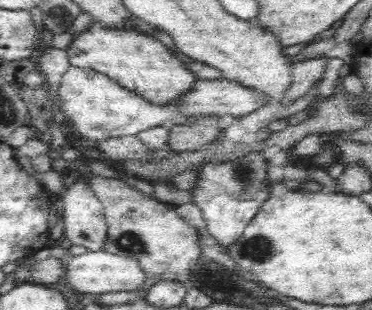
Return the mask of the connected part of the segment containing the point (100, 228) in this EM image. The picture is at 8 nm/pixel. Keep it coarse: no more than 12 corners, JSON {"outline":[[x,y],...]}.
{"outline":[[90,185],[62,192],[68,245],[104,251],[109,233]]}

